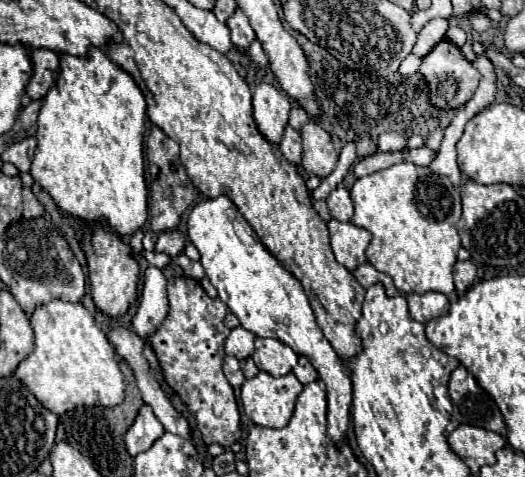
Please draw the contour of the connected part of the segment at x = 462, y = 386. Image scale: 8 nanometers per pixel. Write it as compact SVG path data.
M459 365L449 379L449 397L453 401L453 417L459 423L483 427L499 435L507 433L505 419L491 399L469 375L469 371Z

